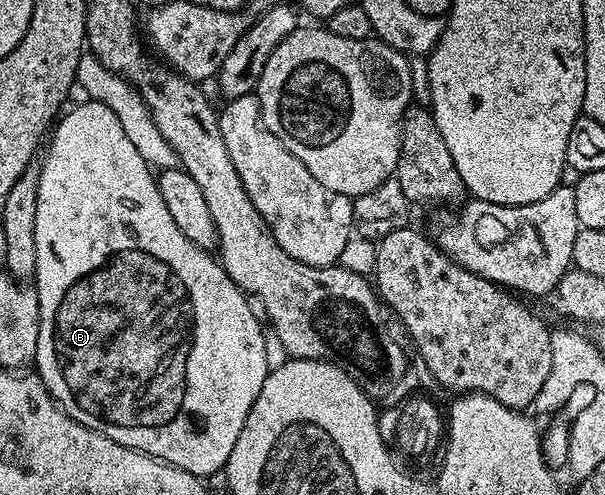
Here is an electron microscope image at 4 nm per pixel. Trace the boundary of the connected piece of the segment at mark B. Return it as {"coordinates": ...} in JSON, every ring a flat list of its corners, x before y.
{"coordinates":[[91,99,85,100,85,102,85,105,74,106,68,114,65,112,63,116,55,122,54,128,50,133,50,139,52,135,52,146,49,147,48,154,45,155,44,161,41,160,39,162,38,205,34,211,34,244,38,246,38,263,36,264,36,271,34,274,34,288,37,293,38,307,40,308,40,326,38,327,34,369,40,378,40,382,48,389,48,394,52,396,53,401,55,401,64,412,69,413,69,415,78,423,82,423,86,427,90,427,94,431,98,431,102,435,114,439,114,443,122,443,122,447,130,447,139,453,157,457,159,461,165,461,174,467,182,467,182,471,190,471,196,477,207,479,211,477,213,473,221,472,224,466,228,464,230,451,234,451,234,443,238,443,238,435,242,431,242,423,246,423,246,415,250,415,250,407,254,407,254,399,258,399,258,391,262,391,262,383,269,375,265,358,265,330,263,328,260,329,260,321,256,318,257,310,254,308,253,302,249,300,243,289,237,287,236,284,228,278,226,271,219,260,217,260,209,250,198,247,194,243,190,243,190,239,186,239,186,235,182,235,182,231,178,231,178,227,174,223,174,218,170,215,170,210,167,209,166,202,162,200,162,195,158,191,153,170,142,159,142,155,138,155,138,151,134,151,134,143,130,143,129,137,126,136,125,129,122,128,122,123,118,123,114,111,110,111,110,107,106,107,102,103,98,103]]}

